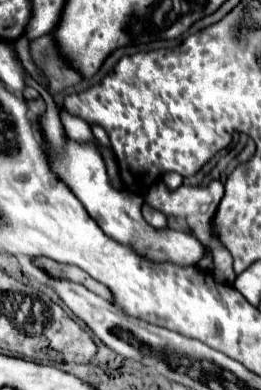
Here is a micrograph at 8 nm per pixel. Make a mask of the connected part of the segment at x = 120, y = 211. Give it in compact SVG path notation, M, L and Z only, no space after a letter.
M48 101L48 109L42 115L42 131L46 133L46 139L52 145L52 157L48 157L54 173L72 189L72 193L78 197L78 201L84 205L84 209L90 213L90 217L98 223L98 227L116 239L118 243L130 247L142 257L154 259L158 263L174 263L182 267L196 265L200 257L204 255L204 245L190 233L174 231L174 229L156 229L148 225L140 213L140 207L144 203L142 197L130 193L130 191L116 191L110 185L110 179L106 175L104 159L94 143L76 143L64 135L58 109L54 101Z

